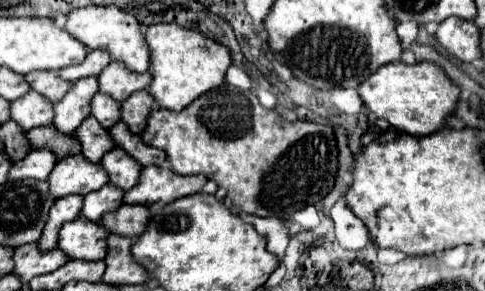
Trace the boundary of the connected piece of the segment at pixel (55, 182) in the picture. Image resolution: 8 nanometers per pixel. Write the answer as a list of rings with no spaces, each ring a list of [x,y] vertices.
[[[68,156],[66,160],[56,162],[54,170],[48,176],[50,196],[64,198],[70,194],[88,194],[106,184],[106,172],[102,172],[100,164],[90,164],[82,160],[82,156]]]

